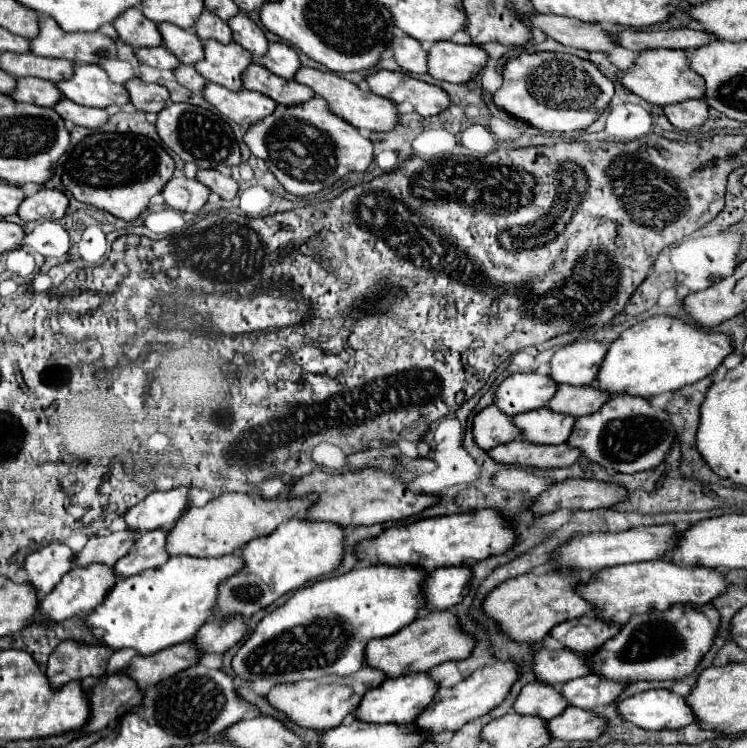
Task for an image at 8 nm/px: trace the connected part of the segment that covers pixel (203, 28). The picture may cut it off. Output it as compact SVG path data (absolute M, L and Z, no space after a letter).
M205 9L195 25L195 33L199 35L201 41L207 39L217 39L219 43L231 43L233 41L233 33L231 27L227 25L227 21L217 19L215 13L211 13L209 9Z

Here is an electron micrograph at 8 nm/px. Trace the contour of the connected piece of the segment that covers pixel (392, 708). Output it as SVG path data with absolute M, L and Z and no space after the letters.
M427 673L419 675L405 675L403 679L393 679L393 681L383 681L379 687L369 689L359 707L353 711L353 717L363 723L377 723L377 725L409 725L417 719L417 715L431 703L433 695L437 691L437 685L427 677Z

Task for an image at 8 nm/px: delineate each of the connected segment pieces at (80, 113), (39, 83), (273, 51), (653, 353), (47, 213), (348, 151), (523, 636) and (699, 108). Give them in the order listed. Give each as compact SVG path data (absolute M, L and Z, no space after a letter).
M61 99L53 109L65 121L69 121L73 125L81 125L81 127L89 127L89 129L99 129L99 127L103 127L107 123L107 111L105 109L83 107L83 105L71 103L69 99Z
M27 77L27 79L17 79L17 87L11 93L11 97L23 103L35 103L39 107L53 107L63 95L59 93L59 87L51 81Z
M271 43L267 55L263 55L259 63L283 79L293 79L301 67L297 51L287 43Z
M649 317L623 331L609 345L595 379L595 387L611 397L621 393L651 397L667 391L679 391L685 385L693 385L711 375L731 351L731 339L723 333L705 333L673 317Z
M39 189L19 205L19 217L23 221L55 221L65 215L69 207L69 197L57 189Z
M319 97L301 105L277 105L269 117L249 127L245 143L255 157L267 161L281 187L295 197L319 193L351 171L365 171L373 161L371 139L335 115L327 101Z
M547 571L545 575L529 573L507 579L485 597L483 613L493 619L511 641L539 643L555 625L591 613L591 607L571 591L571 583L579 583L579 579L579 575L559 575L559 571Z
M689 99L689 101L665 105L663 111L665 111L665 117L671 121L671 125L681 131L689 131L693 127L699 127L709 119L709 105L699 99Z

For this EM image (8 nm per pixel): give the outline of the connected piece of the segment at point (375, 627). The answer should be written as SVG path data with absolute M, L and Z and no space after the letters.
M357 565L345 575L319 579L313 585L295 591L285 605L267 613L235 653L231 667L237 677L245 681L269 679L273 683L299 683L303 679L319 679L325 675L347 677L363 667L365 645L375 637L387 637L409 625L421 609L419 587L425 573L415 567L387 567L387 565Z

